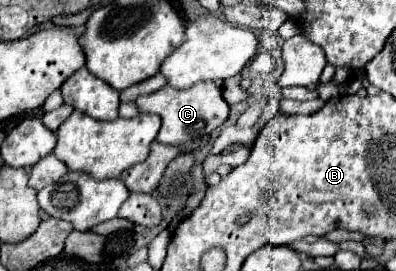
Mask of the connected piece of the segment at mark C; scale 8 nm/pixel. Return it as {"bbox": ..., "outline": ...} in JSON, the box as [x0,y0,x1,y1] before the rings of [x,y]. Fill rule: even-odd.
{"bbox":[135,82,229,146],"outline":[[[197,82],[187,90],[177,90],[177,88],[165,86],[159,92],[139,96],[135,100],[135,104],[137,104],[139,112],[149,112],[149,114],[161,116],[163,124],[161,124],[161,130],[157,134],[157,142],[171,144],[171,146],[179,146],[179,144],[191,142],[197,136],[211,134],[229,116],[229,106],[223,100],[221,88],[217,88],[213,82]]]}

